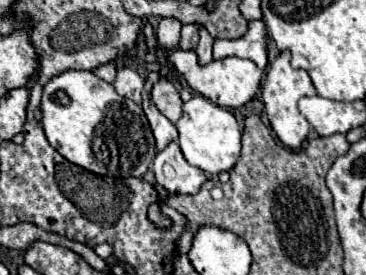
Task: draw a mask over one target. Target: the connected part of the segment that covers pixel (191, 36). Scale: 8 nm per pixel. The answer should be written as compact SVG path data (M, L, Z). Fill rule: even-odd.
M198 23L194 25L184 25L182 27L182 39L180 39L180 49L196 49L198 45Z

